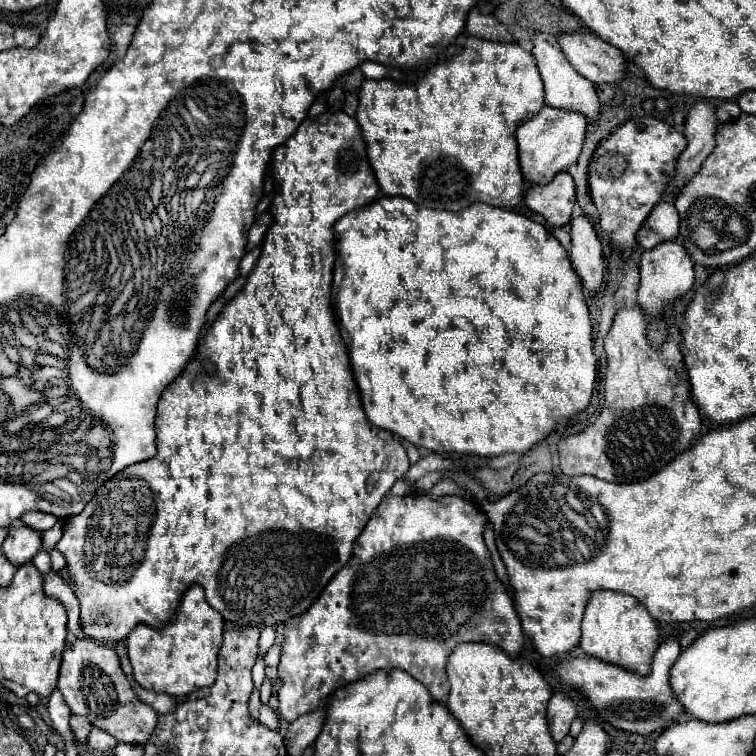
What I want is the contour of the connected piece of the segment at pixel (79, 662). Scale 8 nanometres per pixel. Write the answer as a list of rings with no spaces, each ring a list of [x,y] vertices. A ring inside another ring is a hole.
[[[76,639],[62,651],[62,665],[58,677],[58,691],[64,695],[74,715],[84,715],[94,727],[108,731],[116,741],[146,745],[154,733],[158,713],[144,705],[132,691],[128,679],[122,673],[122,663],[112,647],[104,647],[96,641]]]

